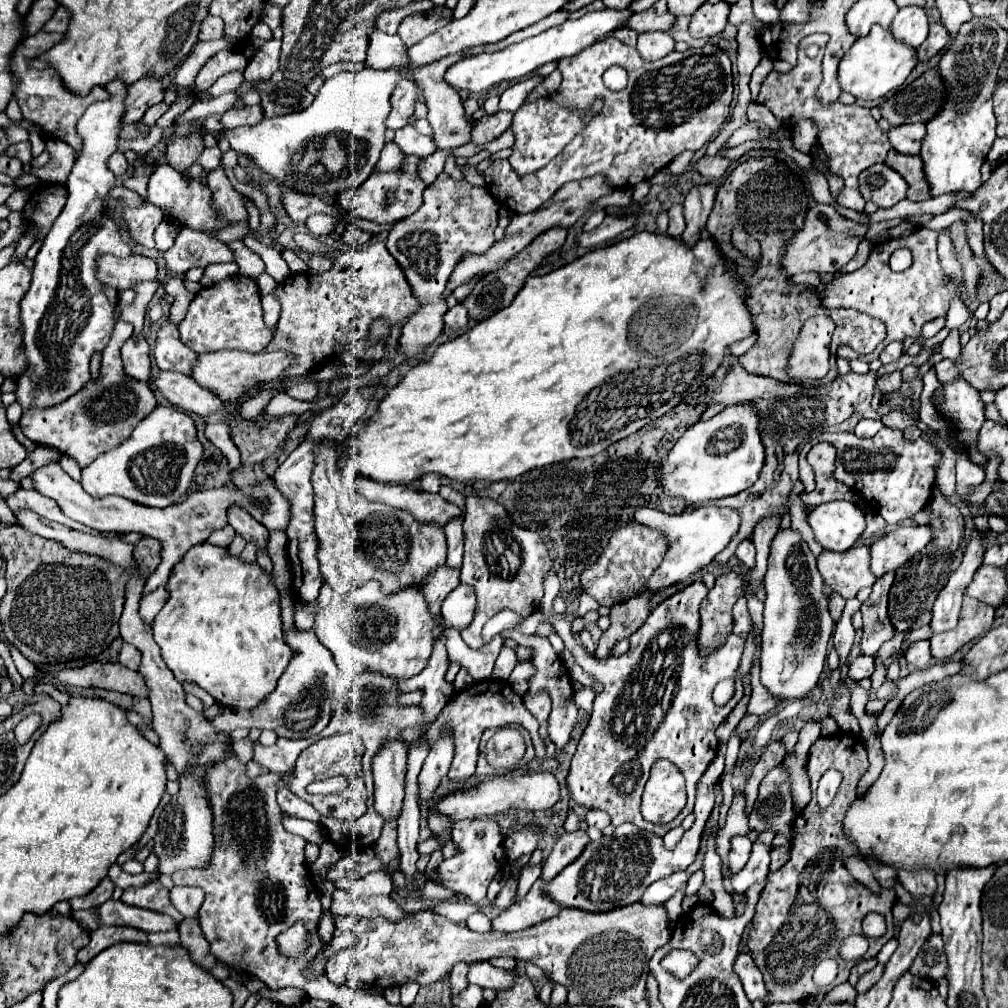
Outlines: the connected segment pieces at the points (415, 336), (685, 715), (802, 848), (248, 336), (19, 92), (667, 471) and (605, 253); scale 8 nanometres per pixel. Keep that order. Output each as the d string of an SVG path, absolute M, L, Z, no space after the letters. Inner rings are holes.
M447 178L435 180L431 186L427 186L423 206L413 216L397 222L389 230L387 250L403 268L413 296L419 300L419 308L407 318L399 342L407 358L415 358L419 352L427 350L441 334L443 316L447 312L447 302L443 296L447 280L463 256L483 254L493 246L497 212L499 204L485 188L471 186L467 180Z
M553 572L547 574L543 584L545 596L541 600L541 612L549 616L553 628L563 638L565 648L573 652L577 664L603 684L603 692L597 694L593 702L591 720L571 760L571 770L567 776L569 792L577 804L605 810L611 816L613 826L633 822L635 826L651 830L657 836L665 836L665 832L679 826L683 818L693 812L697 782L717 754L715 730L743 698L743 684L735 672L739 670L739 656L743 654L745 640L731 634L721 648L707 656L705 662L701 660L695 642L699 632L699 604L709 590L703 582L697 580L661 602L649 614L645 624L629 638L631 648L627 654L609 660L595 660L583 650L583 646L575 642L571 622L567 622L563 614L553 612L551 602L559 594L557 576ZM725 678L735 678L737 692L727 706L719 708L715 706L711 694L717 682ZM661 698L673 698L673 702L659 724ZM657 760L673 762L687 780L687 806L671 824L665 826L643 820L639 812L645 782L649 778L651 766Z
M849 734L819 738L809 752L807 774L811 780L813 800L809 802L807 808L803 808L795 816L791 858L783 868L767 876L767 886L761 892L755 918L749 926L747 948L767 984L769 1004L803 1002L819 994L819 988L813 984L811 976L817 962L825 958L833 958L839 964L839 976L829 988L847 982L853 962L841 960L837 950L847 936L863 934L861 922L869 912L877 912L887 920L887 934L883 938L869 938L869 952L865 958L875 958L883 948L883 944L887 944L893 938L891 908L897 902L895 892L883 888L881 894L873 894L863 884L855 884L851 874L843 866L845 856L857 856L857 854L853 850L853 844L847 840L841 822L847 806L857 796L857 782L867 772L867 766L869 762L863 740ZM829 768L839 770L843 774L843 782L837 790L835 800L827 808L819 808L815 790L819 778Z
M231 276L219 282L215 288L203 288L191 302L185 320L179 324L181 340L197 354L215 350L243 350L261 352L271 342L275 328L263 322L261 294L255 280L247 276Z
M37 32L35 36L29 36L29 38L23 38L19 42L19 48L15 48L15 54L11 58L11 74L15 76L15 100L19 102L19 108L23 112L23 118L33 122L35 126L41 128L41 136L43 138L57 138L57 140L63 140L67 144L71 144L71 148L75 148L75 156L79 156L79 148L83 148L83 142L79 140L79 134L75 132L75 124L79 122L79 118L83 116L83 112L95 104L95 102L101 102L101 100L109 100L109 92L105 88L93 88L89 96L77 96L77 94L71 94L57 76L53 76L53 72L47 72L47 70L35 70L35 68L29 68L29 60L33 60L35 56L39 56L41 52L47 52L53 44L57 44L59 40L63 38L63 34L49 34L49 32ZM31 96L39 96L41 98L41 106L37 110L29 110L27 108L27 100Z
M751 404L729 406L711 420L699 420L695 426L687 428L687 432L663 458L659 486L667 492L667 496L681 498L689 504L735 496L737 492L749 488L755 484L765 462L765 450L757 426L759 416Z
M639 232L617 244L587 252L575 262L561 266L545 276L531 276L529 280L525 280L515 300L507 308L503 308L503 312L491 316L491 320L483 320L483 324L469 328L463 336L441 344L429 360L419 362L399 380L399 384L381 400L377 412L369 418L365 430L351 434L345 442L349 446L347 468L357 476L399 486L407 486L413 480L425 476L427 472L435 472L439 476L467 484L473 480L513 480L529 470L543 468L547 464L565 462L573 458L584 459L599 454L607 446L615 444L615 440L627 438L631 432L637 432L655 418L673 410L685 396L693 394L719 368L721 360L725 358L725 348L729 344L747 338L755 332L751 314L745 306L745 284L727 274L729 270L725 266L727 264L723 264L723 258L715 248L713 240L699 240L697 246L687 248L681 240L673 240L665 234Z

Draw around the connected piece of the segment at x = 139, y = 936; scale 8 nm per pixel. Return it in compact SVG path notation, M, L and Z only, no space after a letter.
M111 926L111 928L97 928L95 932L91 932L91 942L79 950L77 954L77 962L87 964L91 958L95 958L101 950L119 944L119 942L137 942L137 944L145 944L147 942L147 934L135 928L121 928L121 926Z

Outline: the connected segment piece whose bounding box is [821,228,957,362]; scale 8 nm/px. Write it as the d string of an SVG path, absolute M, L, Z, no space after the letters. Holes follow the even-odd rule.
M917 228L907 238L897 238L897 240L891 238L887 242L879 242L873 246L867 262L859 270L847 272L847 274L839 272L833 276L833 282L829 282L825 286L825 294L821 298L821 304L825 308L855 308L863 314L883 320L883 324L887 326L885 340L871 354L865 354L861 358L863 362L877 360L885 346L893 340L903 340L905 336L919 338L921 326L925 322L947 314L949 300L953 294L957 294L957 286L953 280L949 280L941 272L939 260L935 258L937 236L939 236L939 232L935 232L935 230ZM897 248L909 248L913 254L913 264L905 272L893 272L889 268L889 256Z

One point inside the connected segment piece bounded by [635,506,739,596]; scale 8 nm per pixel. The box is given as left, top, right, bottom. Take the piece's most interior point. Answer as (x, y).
(695, 538)

